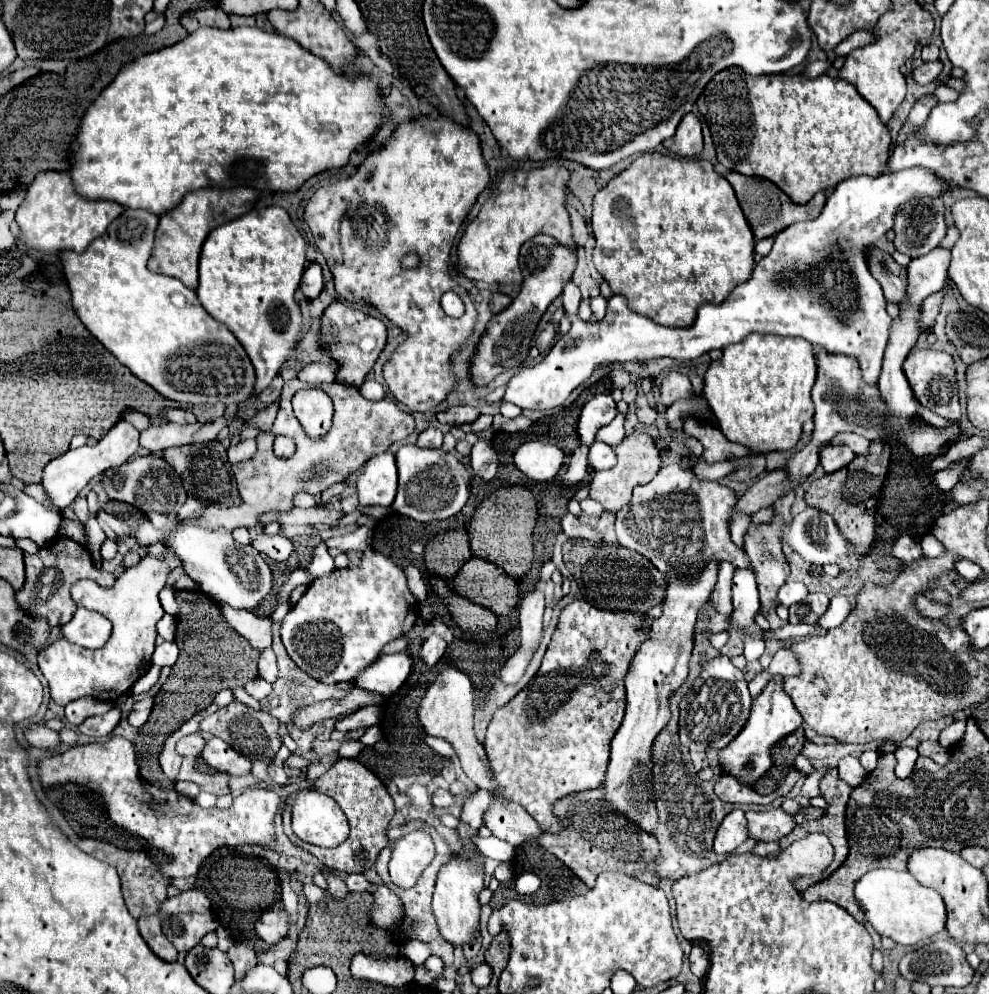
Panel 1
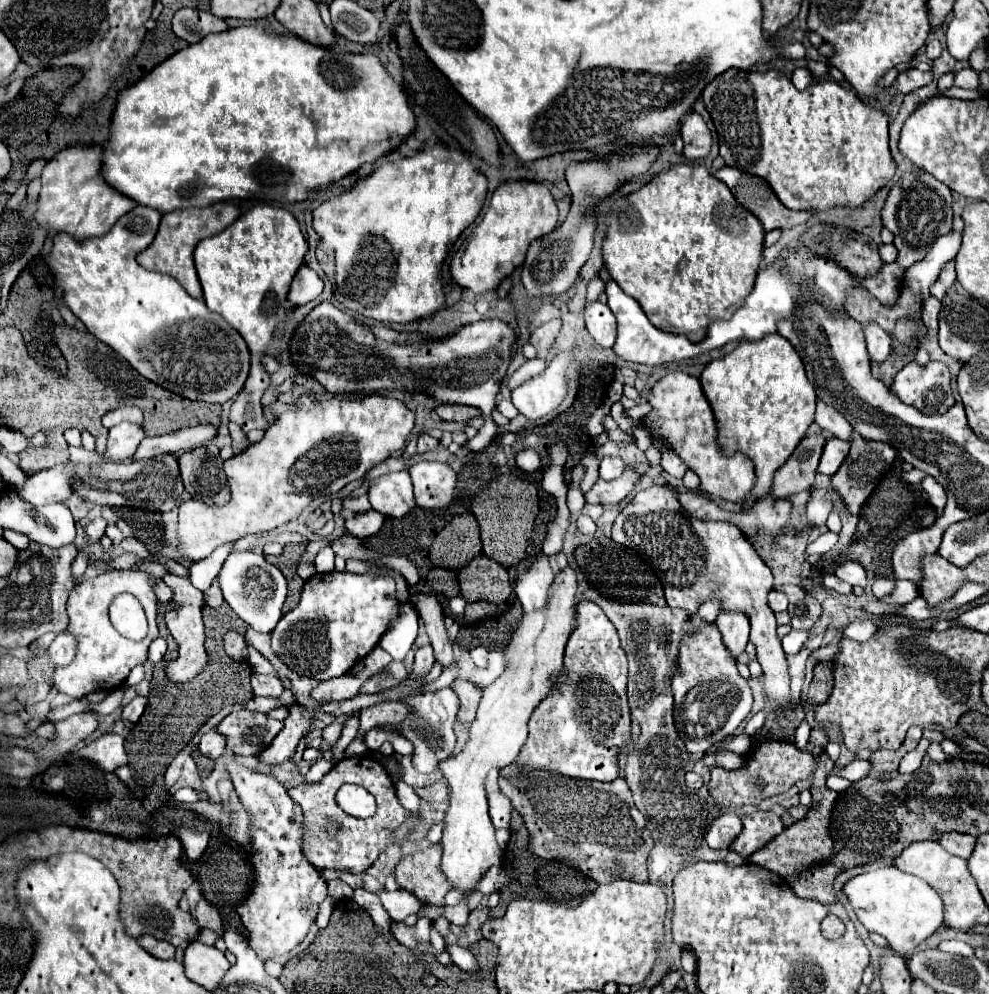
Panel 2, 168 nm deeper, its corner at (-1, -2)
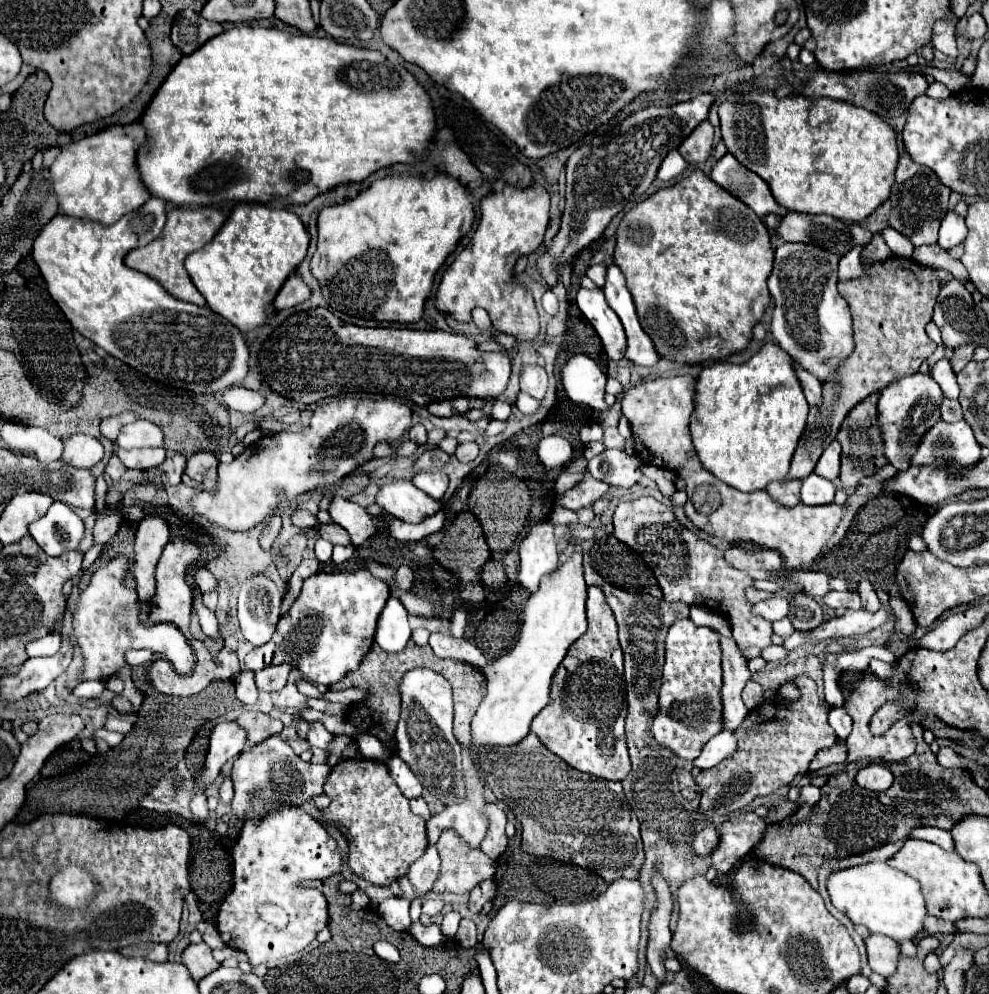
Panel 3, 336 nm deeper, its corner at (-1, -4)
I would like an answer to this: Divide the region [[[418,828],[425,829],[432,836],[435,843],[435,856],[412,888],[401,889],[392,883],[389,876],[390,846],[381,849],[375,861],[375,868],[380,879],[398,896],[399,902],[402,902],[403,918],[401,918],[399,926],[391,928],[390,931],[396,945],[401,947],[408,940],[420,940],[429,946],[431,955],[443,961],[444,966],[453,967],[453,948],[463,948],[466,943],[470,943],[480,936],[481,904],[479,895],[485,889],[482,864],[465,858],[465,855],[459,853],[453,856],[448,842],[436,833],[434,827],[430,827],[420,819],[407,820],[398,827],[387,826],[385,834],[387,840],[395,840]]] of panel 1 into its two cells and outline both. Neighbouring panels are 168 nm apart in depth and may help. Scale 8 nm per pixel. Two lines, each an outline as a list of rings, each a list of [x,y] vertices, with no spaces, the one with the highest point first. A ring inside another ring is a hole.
[[[416,819],[415,821],[407,820],[407,822],[405,822],[403,825],[398,825],[398,827],[387,826],[385,834],[387,840],[395,840],[399,837],[403,837],[404,834],[408,833],[409,831],[418,828],[425,829],[425,831],[432,836],[432,839],[435,843],[435,856],[432,858],[432,861],[428,864],[428,866],[426,866],[426,870],[420,874],[418,882],[415,883],[412,888],[401,889],[401,887],[397,887],[397,885],[392,883],[392,880],[389,876],[389,860],[391,859],[390,846],[381,849],[377,860],[375,861],[375,868],[378,875],[380,876],[380,879],[384,882],[384,885],[389,887],[390,890],[398,896],[399,902],[402,902],[403,918],[401,918],[399,926],[391,928],[390,931],[392,937],[394,937],[394,943],[396,943],[396,945],[401,947],[406,944],[408,940],[420,940],[420,942],[424,942],[425,945],[429,946],[431,955],[434,955],[443,961],[444,966],[453,967],[453,946],[442,939],[442,936],[438,932],[435,919],[433,919],[431,910],[432,897],[435,891],[436,880],[440,868],[443,867],[443,865],[446,865],[447,862],[450,862],[453,856],[450,845],[448,842],[446,842],[446,840],[444,840],[443,837],[441,837],[440,834],[436,833],[436,829],[434,827],[430,827],[430,825],[427,825],[424,823],[424,821],[420,821],[420,819]]]
[[[456,853],[440,868],[433,893],[431,910],[439,934],[453,948],[463,948],[480,936],[480,892],[484,887],[482,864]]]

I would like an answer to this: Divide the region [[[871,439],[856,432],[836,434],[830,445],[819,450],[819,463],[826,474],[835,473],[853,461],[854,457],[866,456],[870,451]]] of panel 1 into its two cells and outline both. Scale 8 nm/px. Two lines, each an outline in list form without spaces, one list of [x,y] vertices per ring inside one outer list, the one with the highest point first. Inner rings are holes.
[[[843,432],[832,438],[831,444],[837,445],[837,443],[850,447],[856,456],[866,456],[870,451],[872,441],[856,432]]]
[[[839,443],[826,445],[819,452],[819,463],[824,467],[826,474],[835,473],[835,471],[846,467],[854,457],[857,457],[850,447]]]

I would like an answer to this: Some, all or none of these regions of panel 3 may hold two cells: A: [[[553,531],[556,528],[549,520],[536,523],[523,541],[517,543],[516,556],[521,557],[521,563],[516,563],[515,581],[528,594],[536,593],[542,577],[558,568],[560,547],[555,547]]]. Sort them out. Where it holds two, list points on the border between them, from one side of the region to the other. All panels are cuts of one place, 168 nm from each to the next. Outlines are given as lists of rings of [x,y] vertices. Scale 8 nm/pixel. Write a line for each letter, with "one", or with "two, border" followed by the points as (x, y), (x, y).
A: one

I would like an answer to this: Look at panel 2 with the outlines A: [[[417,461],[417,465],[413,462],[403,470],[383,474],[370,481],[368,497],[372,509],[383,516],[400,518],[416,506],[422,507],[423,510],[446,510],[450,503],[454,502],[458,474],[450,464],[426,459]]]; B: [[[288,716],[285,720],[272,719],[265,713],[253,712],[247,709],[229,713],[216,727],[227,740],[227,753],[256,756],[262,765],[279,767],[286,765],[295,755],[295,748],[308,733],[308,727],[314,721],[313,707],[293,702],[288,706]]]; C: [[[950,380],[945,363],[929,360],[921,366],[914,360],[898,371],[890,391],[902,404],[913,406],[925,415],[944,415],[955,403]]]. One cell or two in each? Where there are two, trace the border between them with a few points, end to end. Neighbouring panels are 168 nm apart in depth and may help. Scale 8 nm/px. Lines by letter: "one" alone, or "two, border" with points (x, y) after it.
A: two, border (407, 468), (413, 487), (416, 505)
B: two, border (284, 720), (282, 727), (270, 743), (260, 753), (255, 755)
C: one

